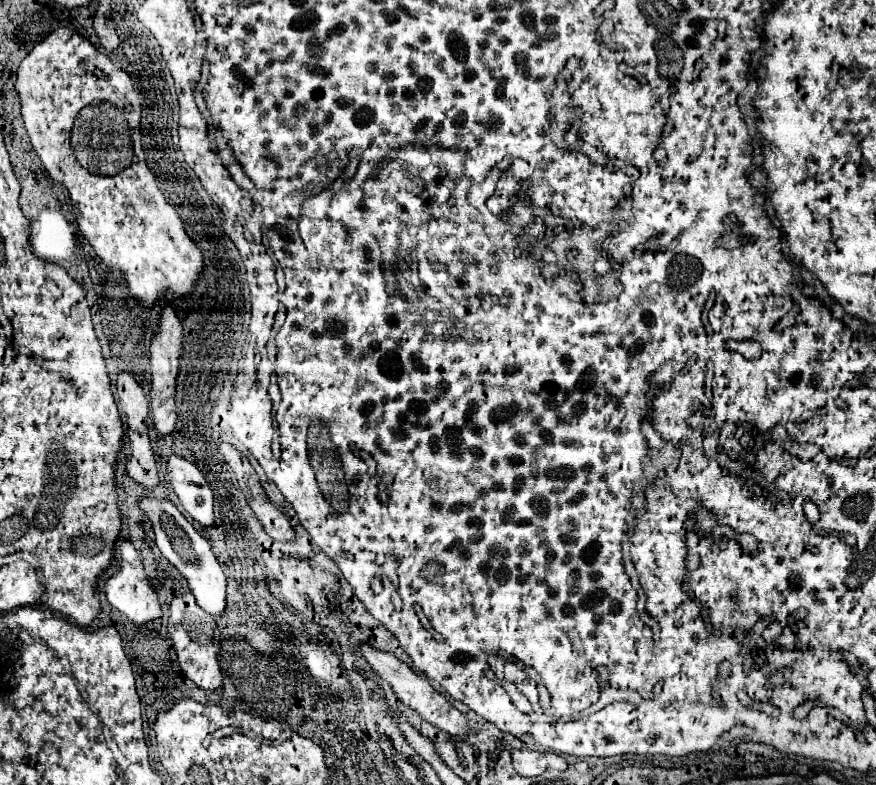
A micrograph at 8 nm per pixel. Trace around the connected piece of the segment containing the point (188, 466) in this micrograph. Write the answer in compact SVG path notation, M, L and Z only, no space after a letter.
M170 456L168 460L168 480L182 504L182 508L192 514L192 518L208 528L214 526L214 514L212 514L212 504L214 496L204 480L202 472L188 460Z

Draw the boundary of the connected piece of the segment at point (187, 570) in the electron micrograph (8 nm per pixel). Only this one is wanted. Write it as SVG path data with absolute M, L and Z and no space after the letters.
M144 498L144 500L140 500L140 508L146 512L146 516L154 524L156 546L160 548L162 556L166 560L170 560L176 566L176 570L186 578L188 588L196 598L196 604L212 616L222 616L226 610L226 578L224 578L224 572L222 572L208 540L168 500Z

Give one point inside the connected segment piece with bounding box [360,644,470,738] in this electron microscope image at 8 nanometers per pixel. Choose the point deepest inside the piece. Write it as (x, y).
(414, 690)

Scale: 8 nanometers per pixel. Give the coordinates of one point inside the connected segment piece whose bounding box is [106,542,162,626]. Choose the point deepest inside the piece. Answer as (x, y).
(129, 590)

